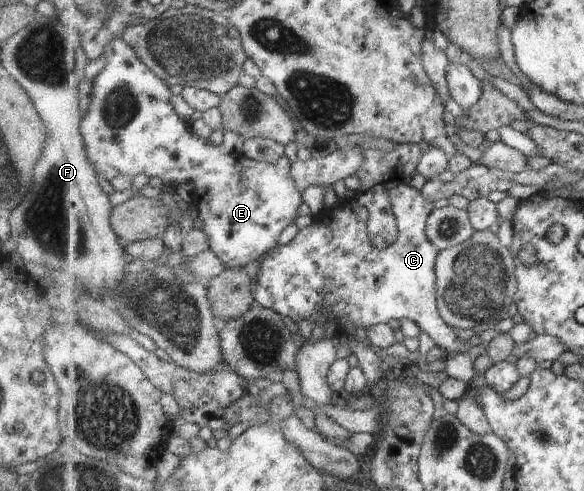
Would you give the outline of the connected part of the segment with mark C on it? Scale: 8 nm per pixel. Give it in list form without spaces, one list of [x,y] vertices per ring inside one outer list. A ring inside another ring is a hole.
[[[407,181],[394,186],[388,192],[388,198],[400,232],[396,243],[384,250],[374,248],[368,236],[369,210],[359,204],[355,197],[348,198],[332,208],[324,208],[309,226],[300,229],[300,234],[292,242],[279,243],[262,260],[253,292],[256,303],[266,309],[276,310],[291,324],[298,318],[303,318],[314,322],[315,326],[321,326],[319,322],[326,320],[325,322],[331,326],[330,331],[327,331],[328,334],[339,331],[343,336],[353,333],[354,327],[357,326],[363,326],[368,330],[375,324],[406,318],[419,324],[420,328],[440,349],[445,350],[448,356],[470,354],[472,350],[478,353],[481,348],[472,348],[468,340],[462,342],[456,338],[458,329],[453,328],[452,324],[448,324],[442,318],[438,308],[436,263],[440,251],[427,236],[428,217],[436,210],[432,200],[426,200],[422,192],[410,187]]]

